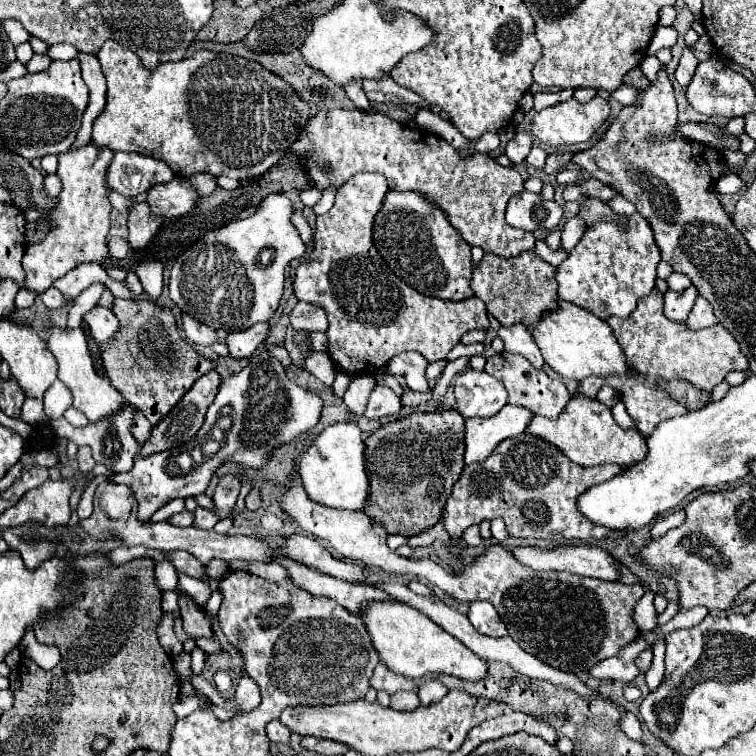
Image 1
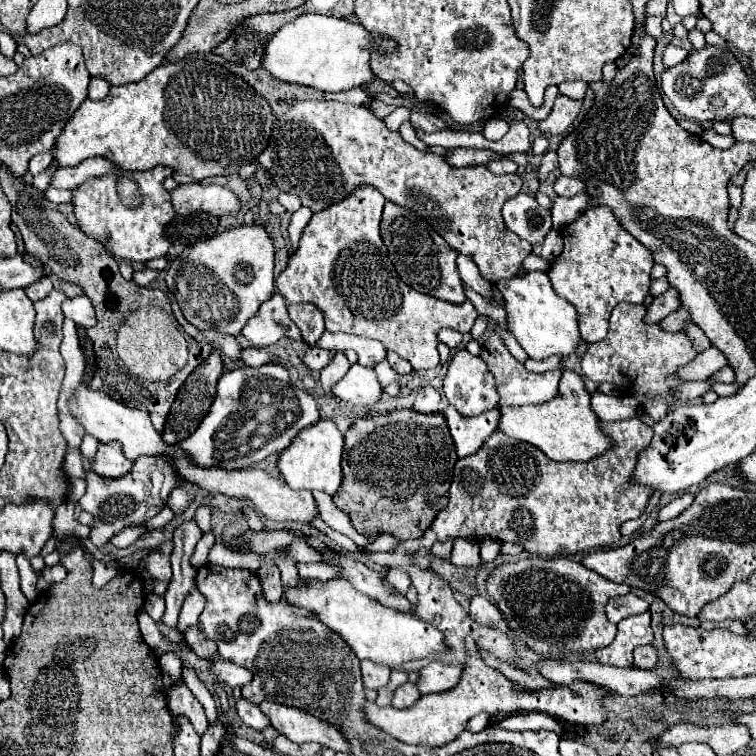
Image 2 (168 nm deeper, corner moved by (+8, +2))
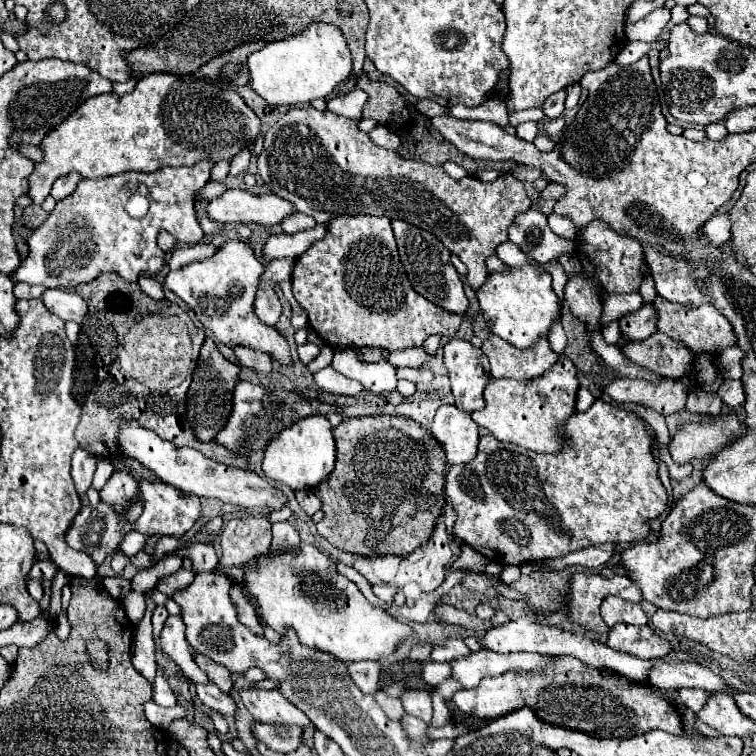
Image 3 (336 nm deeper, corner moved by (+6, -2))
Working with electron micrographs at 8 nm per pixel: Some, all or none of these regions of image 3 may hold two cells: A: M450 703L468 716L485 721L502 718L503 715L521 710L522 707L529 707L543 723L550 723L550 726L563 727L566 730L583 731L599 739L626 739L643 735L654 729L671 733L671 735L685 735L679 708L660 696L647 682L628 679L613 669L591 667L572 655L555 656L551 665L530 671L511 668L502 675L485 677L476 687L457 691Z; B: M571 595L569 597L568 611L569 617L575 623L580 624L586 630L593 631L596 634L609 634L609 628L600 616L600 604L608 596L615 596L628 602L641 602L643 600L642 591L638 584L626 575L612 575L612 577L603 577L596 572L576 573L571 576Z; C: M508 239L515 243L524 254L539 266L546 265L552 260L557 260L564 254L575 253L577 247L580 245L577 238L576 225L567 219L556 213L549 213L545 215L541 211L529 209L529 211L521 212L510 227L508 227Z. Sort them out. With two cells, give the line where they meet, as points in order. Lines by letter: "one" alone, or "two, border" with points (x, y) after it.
A: one
B: one
C: two, border (547, 215), (547, 225), (559, 236), (563, 238), (576, 238)

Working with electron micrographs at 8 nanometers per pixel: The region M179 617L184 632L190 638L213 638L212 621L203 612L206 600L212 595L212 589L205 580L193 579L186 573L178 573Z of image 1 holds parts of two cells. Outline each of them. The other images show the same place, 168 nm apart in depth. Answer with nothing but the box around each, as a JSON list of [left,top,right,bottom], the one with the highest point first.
[[177,572,213,608],[179,592,213,638]]

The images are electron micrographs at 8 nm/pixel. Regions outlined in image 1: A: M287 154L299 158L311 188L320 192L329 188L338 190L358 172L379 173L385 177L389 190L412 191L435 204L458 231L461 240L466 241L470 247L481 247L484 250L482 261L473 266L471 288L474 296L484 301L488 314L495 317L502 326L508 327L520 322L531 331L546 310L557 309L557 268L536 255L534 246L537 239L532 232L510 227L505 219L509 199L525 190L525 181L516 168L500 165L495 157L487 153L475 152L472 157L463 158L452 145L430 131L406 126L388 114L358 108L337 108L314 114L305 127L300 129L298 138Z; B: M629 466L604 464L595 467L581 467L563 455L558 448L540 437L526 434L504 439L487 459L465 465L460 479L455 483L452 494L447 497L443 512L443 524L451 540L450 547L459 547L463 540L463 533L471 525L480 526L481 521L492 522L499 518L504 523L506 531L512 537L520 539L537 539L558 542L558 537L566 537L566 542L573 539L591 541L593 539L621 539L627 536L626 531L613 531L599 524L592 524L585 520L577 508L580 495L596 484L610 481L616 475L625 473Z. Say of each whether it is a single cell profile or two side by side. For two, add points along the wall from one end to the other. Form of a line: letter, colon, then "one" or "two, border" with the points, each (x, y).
A: two, border (533, 250), (520, 252), (508, 258), (492, 252), (485, 253)
B: one

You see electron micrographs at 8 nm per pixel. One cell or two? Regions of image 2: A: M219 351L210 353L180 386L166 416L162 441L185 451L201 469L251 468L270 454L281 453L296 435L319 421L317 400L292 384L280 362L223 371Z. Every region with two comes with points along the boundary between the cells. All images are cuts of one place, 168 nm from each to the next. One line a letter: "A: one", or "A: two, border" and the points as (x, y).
A: two, border (223, 371), (217, 380), (215, 394), (206, 414), (190, 434), (173, 445)

